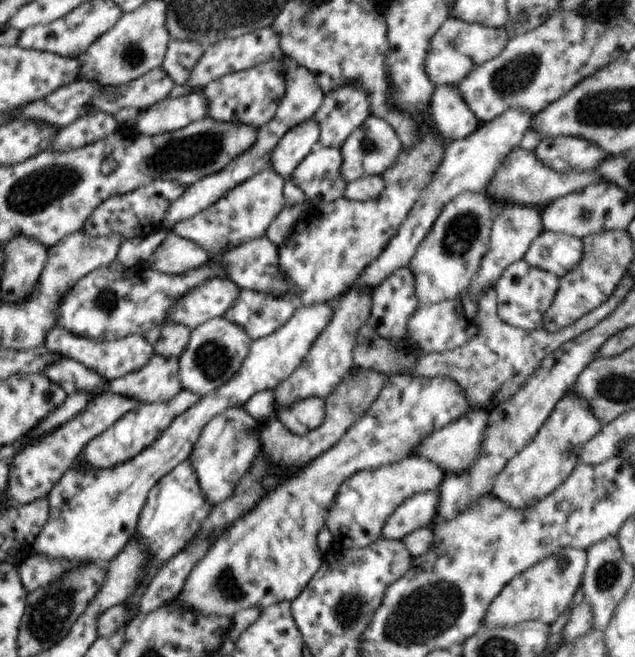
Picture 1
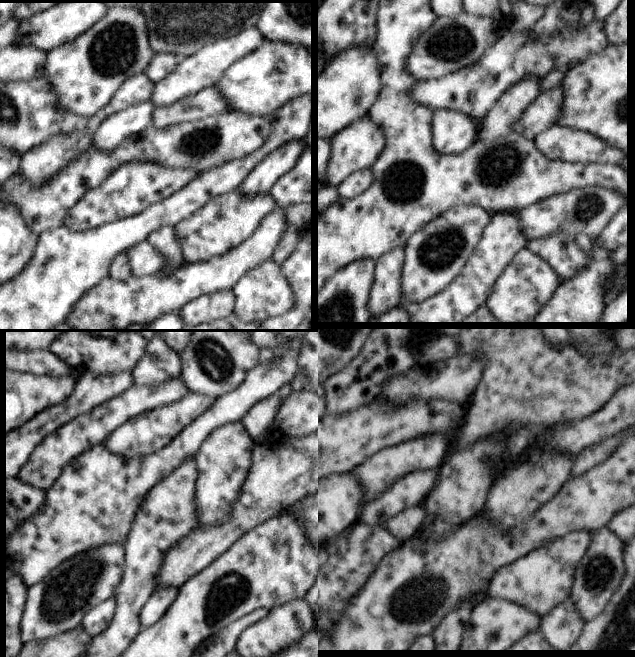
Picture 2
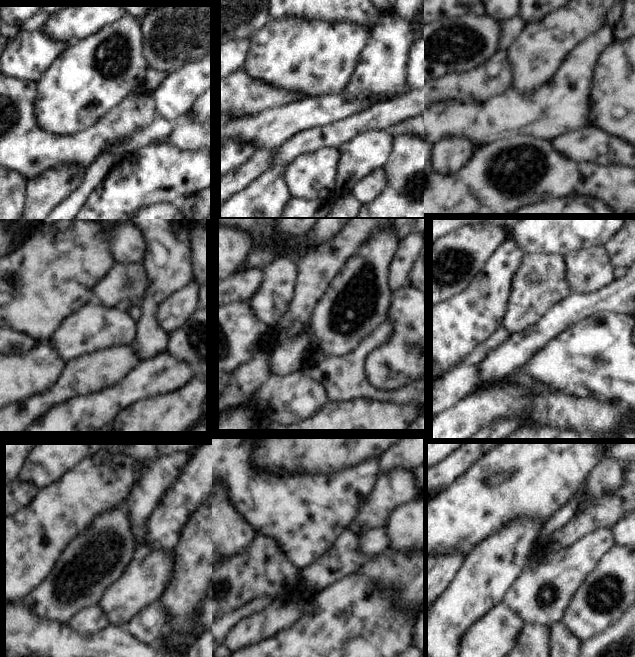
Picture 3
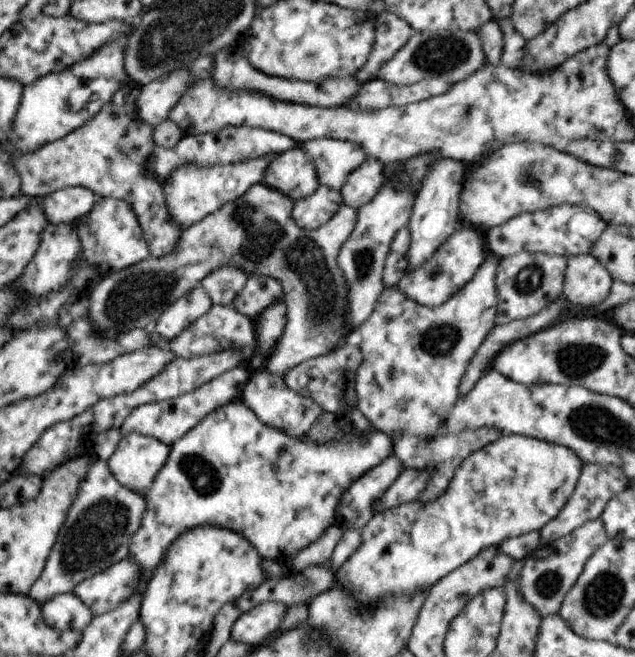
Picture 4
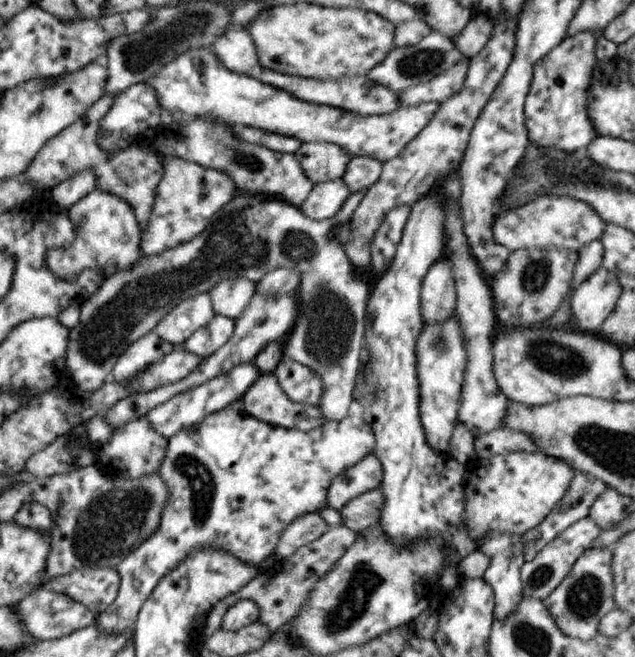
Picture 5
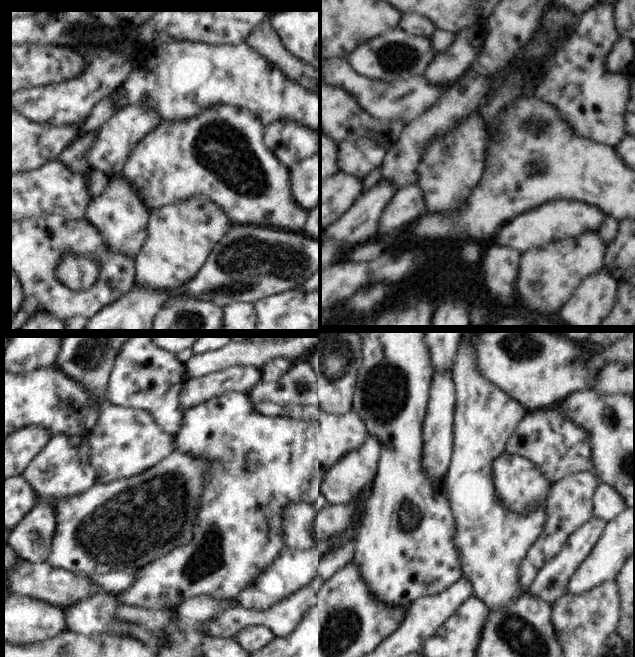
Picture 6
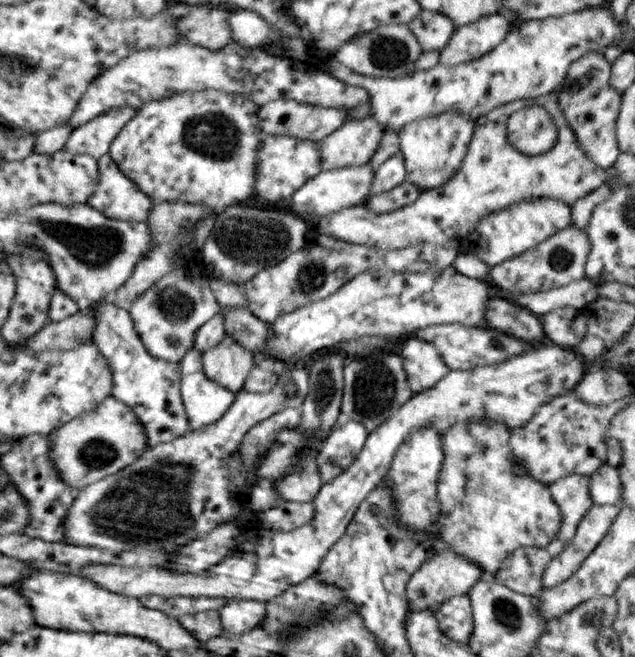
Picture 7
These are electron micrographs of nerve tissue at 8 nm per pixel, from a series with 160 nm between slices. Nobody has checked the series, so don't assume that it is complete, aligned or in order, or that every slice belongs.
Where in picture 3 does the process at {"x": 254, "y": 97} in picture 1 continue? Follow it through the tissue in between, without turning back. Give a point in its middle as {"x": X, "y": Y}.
{"x": 317, "y": 58}

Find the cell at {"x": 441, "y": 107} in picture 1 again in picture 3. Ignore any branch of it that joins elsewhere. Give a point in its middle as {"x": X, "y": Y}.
{"x": 450, "y": 155}

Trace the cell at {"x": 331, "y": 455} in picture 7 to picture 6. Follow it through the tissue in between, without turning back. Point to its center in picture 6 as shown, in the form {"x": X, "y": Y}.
{"x": 349, "y": 477}

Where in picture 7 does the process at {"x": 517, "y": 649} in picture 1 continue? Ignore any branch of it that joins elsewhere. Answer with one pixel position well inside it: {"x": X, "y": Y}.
{"x": 455, "y": 617}

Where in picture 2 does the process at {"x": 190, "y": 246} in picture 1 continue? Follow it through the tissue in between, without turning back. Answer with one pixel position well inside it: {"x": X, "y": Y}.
{"x": 145, "y": 260}

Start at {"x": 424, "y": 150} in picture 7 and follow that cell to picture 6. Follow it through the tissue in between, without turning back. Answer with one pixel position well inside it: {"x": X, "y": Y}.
{"x": 453, "y": 165}

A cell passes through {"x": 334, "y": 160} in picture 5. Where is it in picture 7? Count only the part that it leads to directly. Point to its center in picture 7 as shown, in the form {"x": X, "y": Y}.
{"x": 283, "y": 164}

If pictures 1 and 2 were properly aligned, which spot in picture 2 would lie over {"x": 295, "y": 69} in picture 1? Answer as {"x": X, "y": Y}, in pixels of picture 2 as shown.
{"x": 291, "y": 74}

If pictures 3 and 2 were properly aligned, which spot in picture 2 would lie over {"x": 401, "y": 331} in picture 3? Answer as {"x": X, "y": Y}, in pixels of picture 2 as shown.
{"x": 395, "y": 333}

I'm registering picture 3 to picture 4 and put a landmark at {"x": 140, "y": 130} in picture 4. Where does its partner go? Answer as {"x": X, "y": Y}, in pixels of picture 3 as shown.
{"x": 138, "y": 136}

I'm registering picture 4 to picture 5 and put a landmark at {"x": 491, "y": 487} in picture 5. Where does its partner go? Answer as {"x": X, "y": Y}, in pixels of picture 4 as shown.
{"x": 494, "y": 482}

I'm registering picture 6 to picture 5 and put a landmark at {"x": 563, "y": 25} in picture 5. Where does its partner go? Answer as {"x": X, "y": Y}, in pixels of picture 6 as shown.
{"x": 571, "y": 20}

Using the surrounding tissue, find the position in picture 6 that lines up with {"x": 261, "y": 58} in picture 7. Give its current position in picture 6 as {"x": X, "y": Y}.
{"x": 269, "y": 66}

